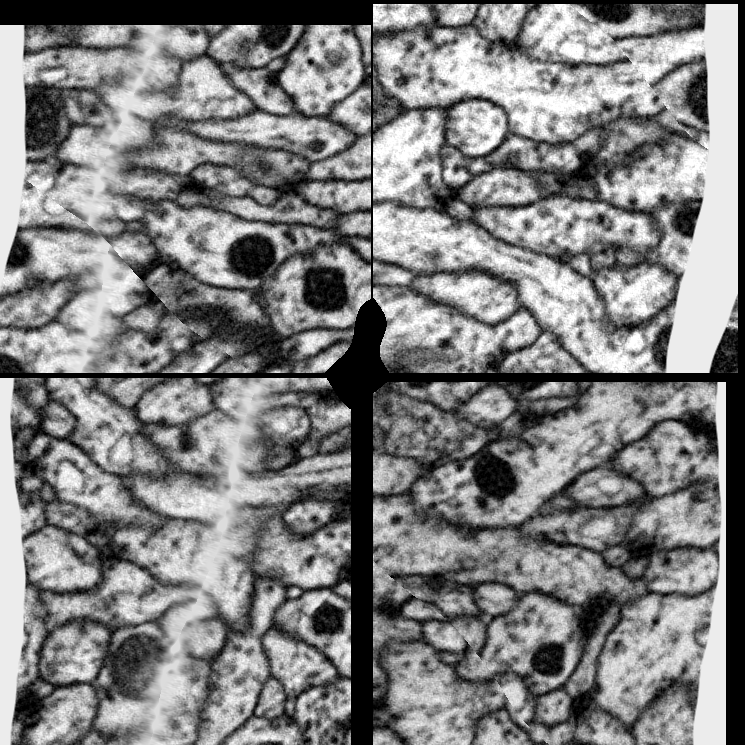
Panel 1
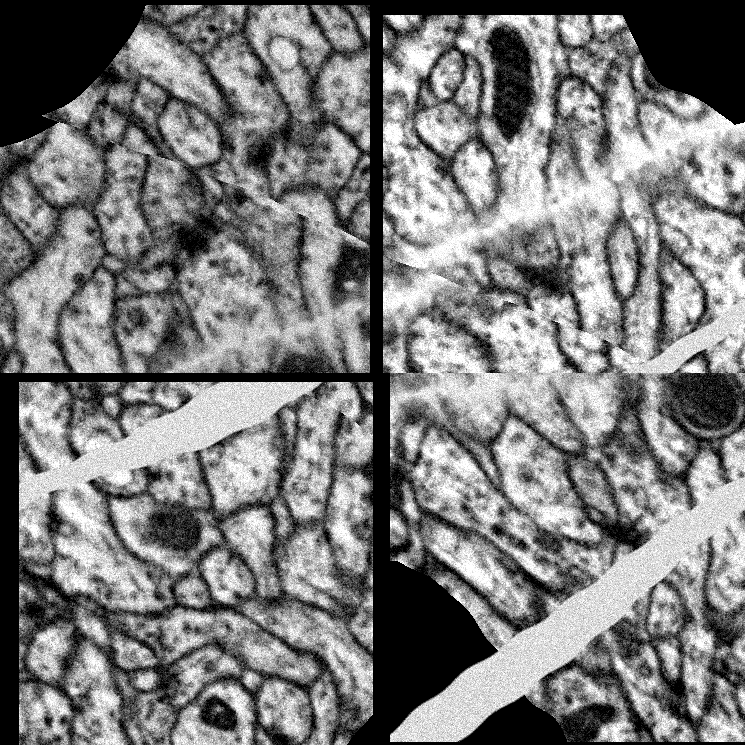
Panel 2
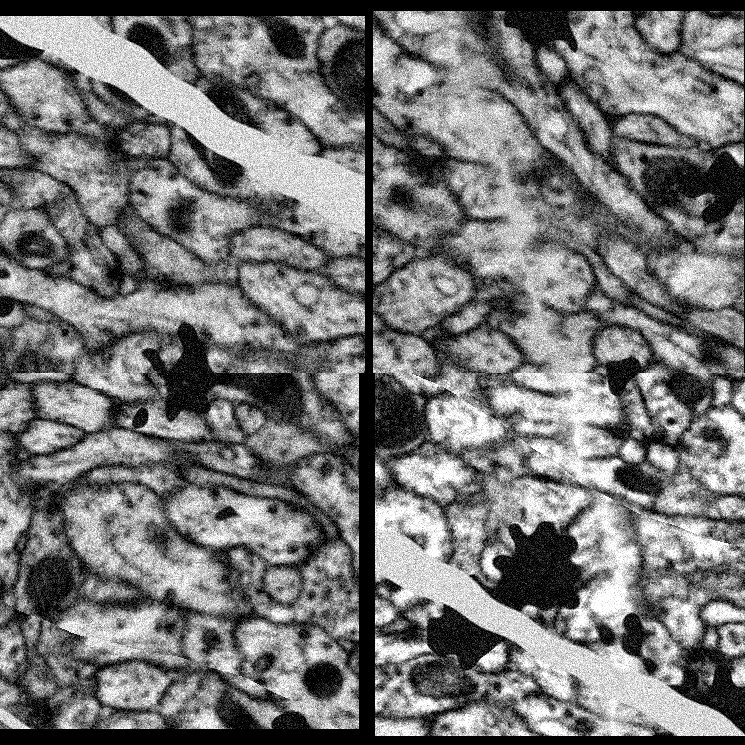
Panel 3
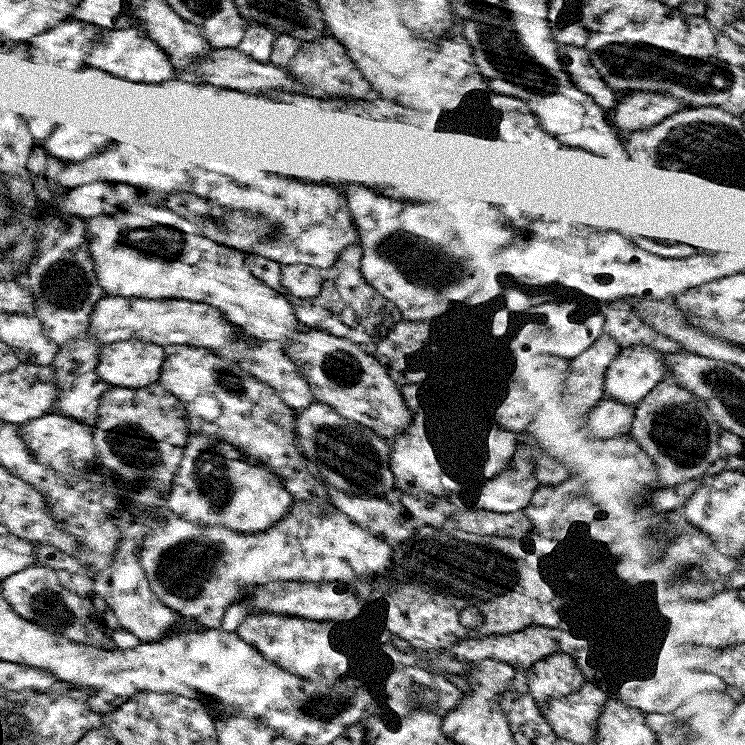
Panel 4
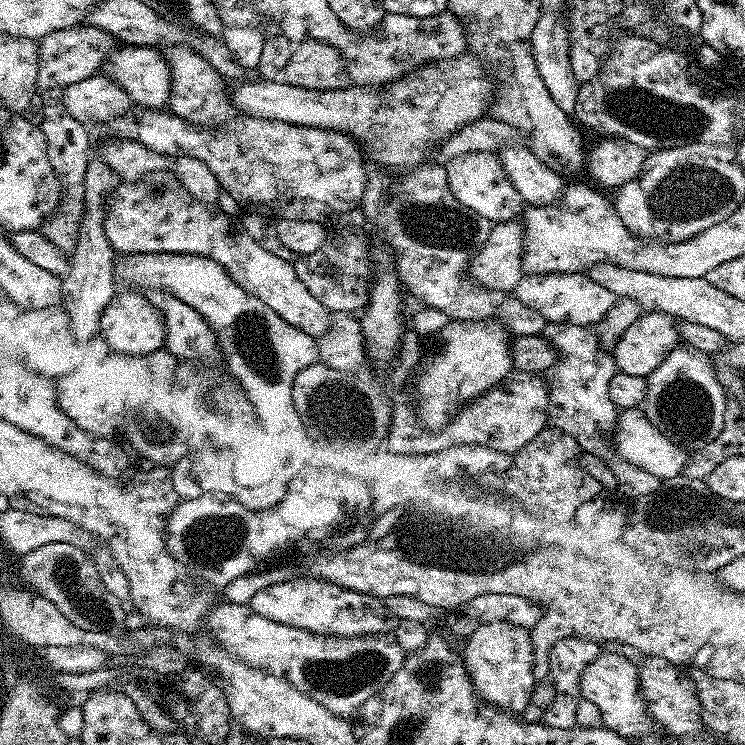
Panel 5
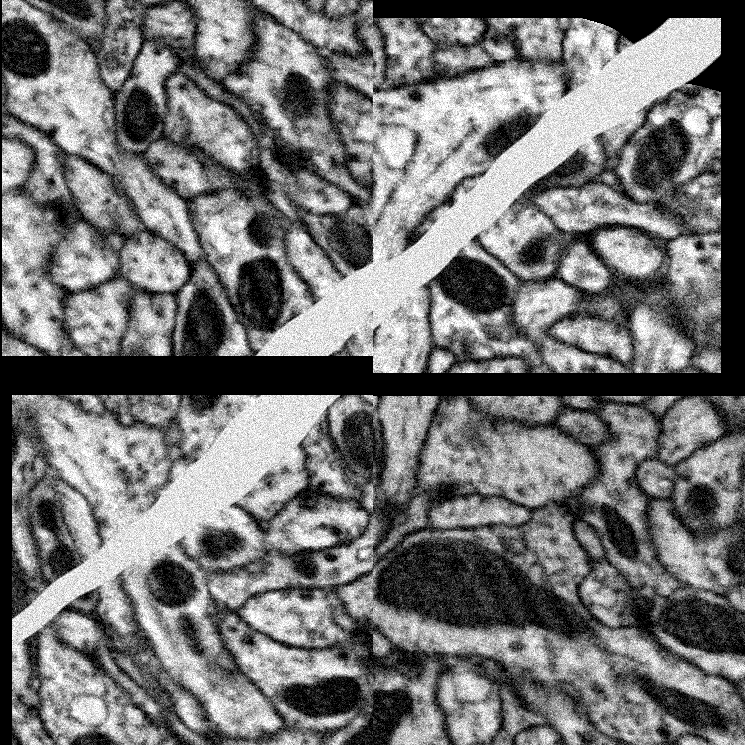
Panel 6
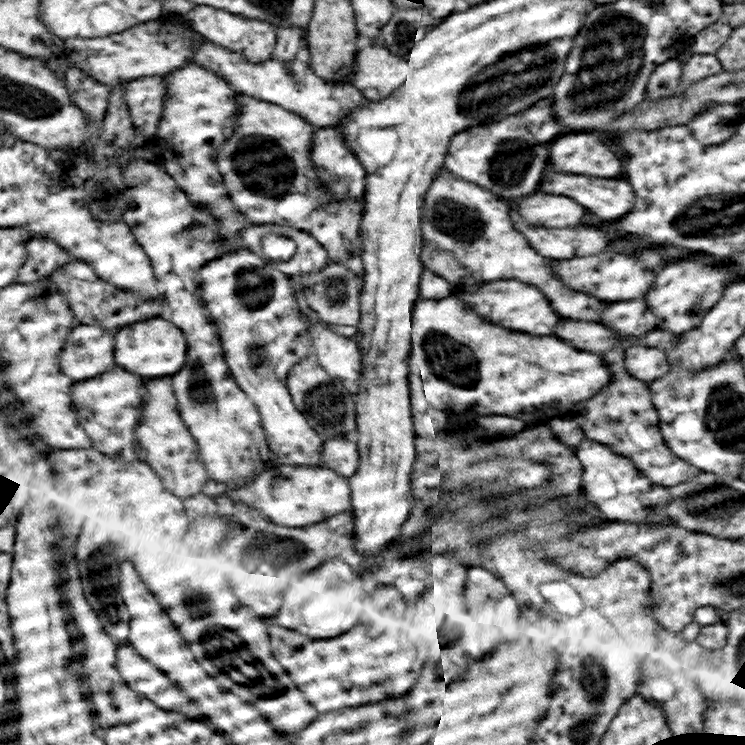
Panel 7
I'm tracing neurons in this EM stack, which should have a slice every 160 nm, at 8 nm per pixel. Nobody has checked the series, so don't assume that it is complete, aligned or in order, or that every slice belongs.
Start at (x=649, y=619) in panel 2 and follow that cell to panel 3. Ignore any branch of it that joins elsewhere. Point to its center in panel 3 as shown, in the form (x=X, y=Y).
(x=532, y=515)

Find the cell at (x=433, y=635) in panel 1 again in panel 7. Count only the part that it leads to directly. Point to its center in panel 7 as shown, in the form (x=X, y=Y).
(x=257, y=40)

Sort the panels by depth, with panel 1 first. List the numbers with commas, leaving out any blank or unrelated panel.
1, 2, 3, 4, 5, 6, 7

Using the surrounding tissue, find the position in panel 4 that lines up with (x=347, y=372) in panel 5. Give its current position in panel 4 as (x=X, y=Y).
(x=354, y=408)

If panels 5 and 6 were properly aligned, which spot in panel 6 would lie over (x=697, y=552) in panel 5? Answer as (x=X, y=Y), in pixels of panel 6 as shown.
(x=689, y=660)

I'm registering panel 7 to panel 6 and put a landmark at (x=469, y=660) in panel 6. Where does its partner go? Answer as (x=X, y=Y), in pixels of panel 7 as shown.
(x=479, y=577)

